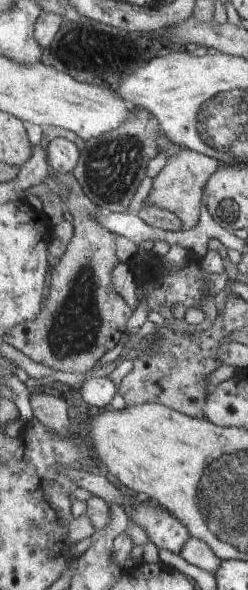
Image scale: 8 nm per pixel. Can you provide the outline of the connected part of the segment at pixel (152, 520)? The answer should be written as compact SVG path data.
M155 502L135 503L133 508L136 508L136 513L132 516L132 524L143 527L157 547L181 554L191 534L180 519Z

